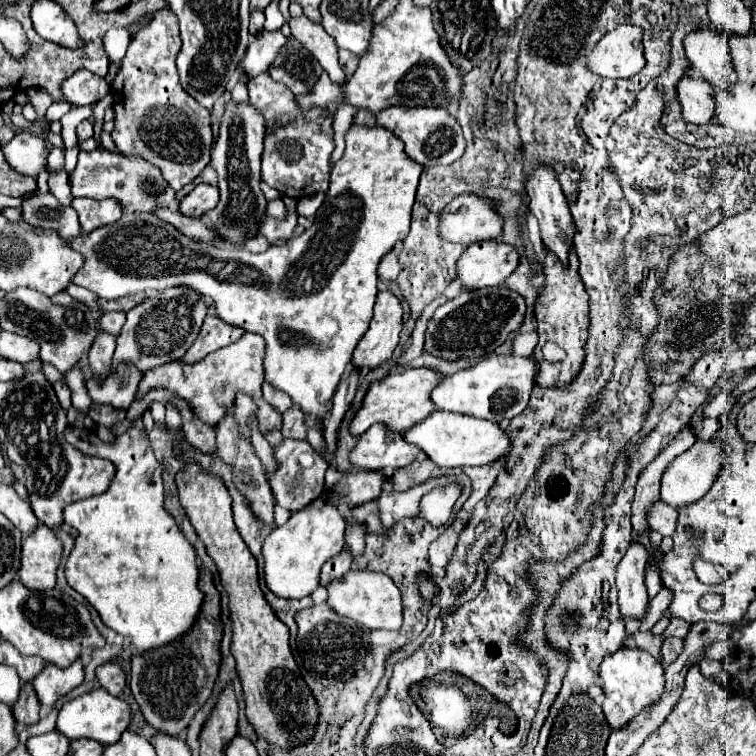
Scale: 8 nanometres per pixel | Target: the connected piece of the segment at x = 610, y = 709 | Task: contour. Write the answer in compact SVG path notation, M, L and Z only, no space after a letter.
M624 646L622 650L610 654L604 658L600 666L600 680L604 690L604 706L602 710L606 714L606 720L612 730L620 730L620 726L628 726L632 718L644 708L648 708L660 694L664 694L664 668L656 662L654 656L640 648Z

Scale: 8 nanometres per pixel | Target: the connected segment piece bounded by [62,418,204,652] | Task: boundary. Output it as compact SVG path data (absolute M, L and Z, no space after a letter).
M138 418L126 434L118 436L116 444L104 444L94 430L90 432L74 426L68 426L64 430L64 436L80 452L112 460L118 468L110 488L104 494L72 502L62 510L64 522L78 530L74 550L70 552L66 562L66 580L100 612L104 624L114 632L128 636L138 652L168 646L168 642L182 638L182 634L188 634L188 628L196 624L196 614L200 614L204 592L200 592L198 588L200 570L194 546L184 538L174 518L162 508L162 468L154 458L148 436L142 428L142 420Z

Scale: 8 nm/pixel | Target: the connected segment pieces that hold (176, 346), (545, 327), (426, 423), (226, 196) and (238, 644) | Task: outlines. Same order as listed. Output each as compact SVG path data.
M186 288L164 290L156 296L146 298L142 304L138 304L126 314L126 324L116 338L114 368L118 368L120 364L134 364L144 374L156 366L180 360L200 332L206 316L206 306L208 302L204 302L204 298Z
M546 252L546 266L542 268L546 276L544 290L536 300L536 322L538 322L538 344L534 348L534 358L538 360L538 378L536 382L542 388L564 388L570 386L572 378L584 364L584 342L588 340L588 294L578 274L576 252L570 254L570 264L564 268L552 252Z
M444 410L432 412L426 420L418 422L410 430L404 432L404 438L416 446L420 446L430 460L434 460L442 468L464 468L464 466L486 466L500 458L506 458L512 450L512 440L506 430L496 422L488 422L484 418L472 418L464 414L452 414Z
M226 104L220 136L212 148L210 160L210 166L218 172L220 202L214 210L208 210L202 220L216 234L216 238L222 238L234 246L244 246L250 238L254 238L266 216L268 200L260 190L260 154L264 130L264 118L250 104Z
M186 466L178 472L176 484L180 504L204 542L208 556L216 562L222 584L230 594L230 618L234 622L232 656L236 658L236 668L244 688L246 716L260 738L270 744L278 744L282 750L306 744L314 738L320 720L320 706L298 672L290 650L288 628L280 622L280 618L276 618L276 612L264 598L258 582L256 558L240 538L232 518L230 494L218 476L210 476L198 466Z

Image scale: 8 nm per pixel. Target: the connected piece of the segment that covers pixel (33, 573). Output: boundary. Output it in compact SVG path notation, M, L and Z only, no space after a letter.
M40 526L22 542L22 564L20 580L30 590L50 590L56 586L56 570L62 560L62 542L48 530Z

